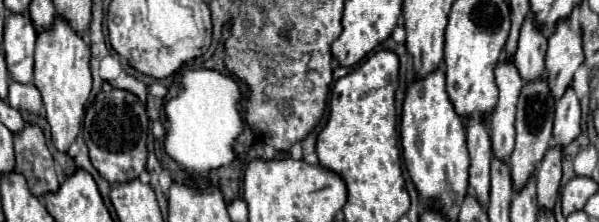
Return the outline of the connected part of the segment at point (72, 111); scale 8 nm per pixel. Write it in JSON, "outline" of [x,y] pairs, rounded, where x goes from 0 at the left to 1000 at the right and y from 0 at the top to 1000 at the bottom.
{"outline":[[[90,86],[90,113],[77,149],[63,149],[60,248],[57,248],[57,383],[70,428],[77,545],[87,590],[87,653],[110,689],[117,653],[127,635],[134,554],[140,527],[140,473],[150,437],[154,338],[150,338],[150,212],[130,167],[117,113],[104,86]]]}

